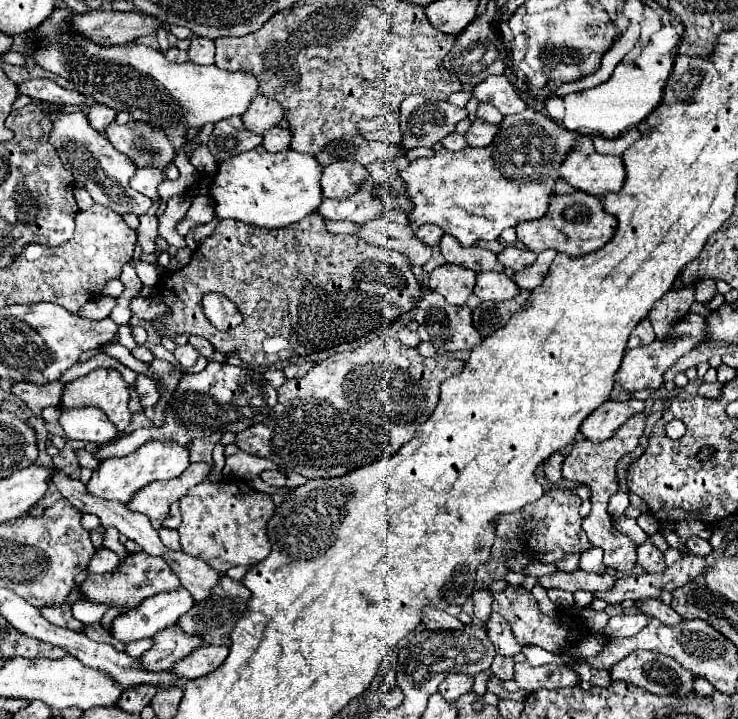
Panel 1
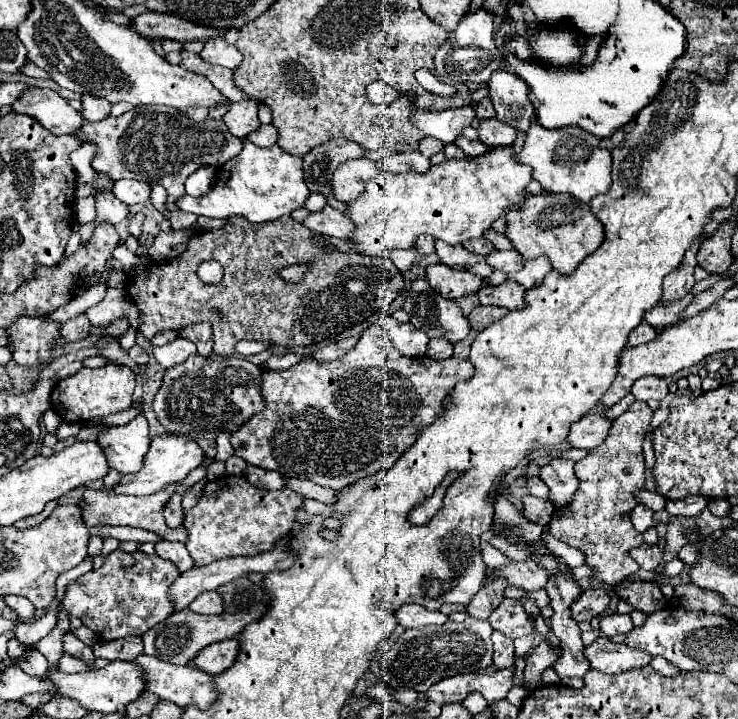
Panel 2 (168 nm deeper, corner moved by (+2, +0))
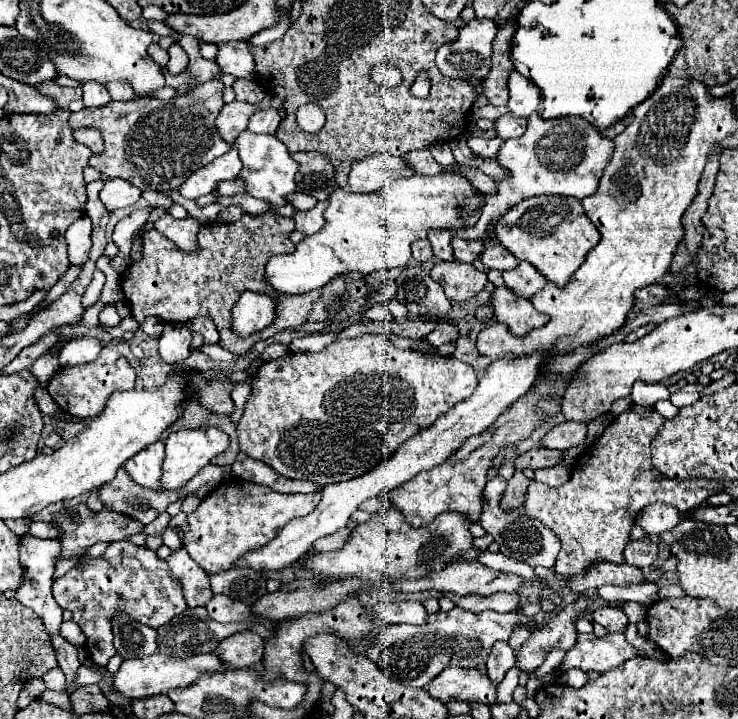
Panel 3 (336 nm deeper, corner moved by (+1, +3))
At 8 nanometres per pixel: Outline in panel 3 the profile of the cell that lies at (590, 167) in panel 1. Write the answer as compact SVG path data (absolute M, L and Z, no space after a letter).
M539 113L531 115L525 135L505 141L499 153L495 155L495 161L507 171L507 177L503 181L497 181L497 193L483 195L485 199L483 207L477 197L471 197L467 201L467 211L475 209L481 211L477 223L463 229L451 229L451 233L461 239L485 241L487 231L491 231L493 223L499 217L503 217L509 211L509 207L517 205L523 199L537 195L563 195L583 199L593 195L597 191L599 185L597 179L603 173L603 167L607 165L607 159L611 159L611 151L613 141L603 137L599 129L591 127L591 123L587 123L585 119L579 117L543 119Z

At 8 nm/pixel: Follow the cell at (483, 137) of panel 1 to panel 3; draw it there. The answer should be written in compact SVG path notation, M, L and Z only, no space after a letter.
M503 115L495 121L495 131L497 137L501 139L513 139L513 137L521 137L523 131L527 129L527 119L525 117L517 117L517 115Z

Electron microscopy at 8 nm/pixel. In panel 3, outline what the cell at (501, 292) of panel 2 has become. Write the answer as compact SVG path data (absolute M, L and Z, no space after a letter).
M507 287L495 289L491 297L499 323L507 325L507 329L517 337L523 337L549 321L549 315L537 313L531 301L515 295L513 291L507 291Z

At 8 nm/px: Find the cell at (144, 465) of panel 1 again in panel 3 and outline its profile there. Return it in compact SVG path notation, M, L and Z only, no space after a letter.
M219 427L195 429L195 431L177 431L165 439L165 463L162 465L161 483L166 490L183 487L201 467L209 465L213 457L223 453L229 447L229 435Z

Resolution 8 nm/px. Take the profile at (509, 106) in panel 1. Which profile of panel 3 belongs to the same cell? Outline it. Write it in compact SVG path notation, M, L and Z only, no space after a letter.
M513 71L509 77L509 103L507 103L511 113L519 117L529 117L539 109L539 101L541 101L539 87L535 87L531 79Z

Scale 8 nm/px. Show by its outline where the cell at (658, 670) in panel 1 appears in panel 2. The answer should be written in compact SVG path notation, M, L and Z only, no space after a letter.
M598 638L596 644L586 646L584 656L588 658L592 670L600 670L604 674L620 674L632 668L642 668L652 660L652 656L644 650L636 650L626 644L614 644L606 638Z

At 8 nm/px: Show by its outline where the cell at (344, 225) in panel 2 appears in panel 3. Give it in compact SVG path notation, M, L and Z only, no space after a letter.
M327 201L317 203L317 205L315 205L313 209L309 209L309 211L297 211L297 213L293 215L295 229L301 231L303 235L311 235L311 233L319 231L319 229L323 227L323 223L325 223L325 217L323 217L325 209L327 209Z

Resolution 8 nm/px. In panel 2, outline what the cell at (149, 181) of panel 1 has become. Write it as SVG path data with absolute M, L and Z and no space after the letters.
M116 180L114 182L114 196L126 204L140 204L150 200L150 184L140 180Z

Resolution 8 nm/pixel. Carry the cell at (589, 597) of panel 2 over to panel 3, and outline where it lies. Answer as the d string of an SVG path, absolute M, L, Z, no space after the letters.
M581 599L577 603L567 605L549 621L549 625L543 625L543 627L539 627L539 631L531 633L531 637L521 645L521 649L515 651L515 667L519 671L533 671L543 663L543 659L549 651L561 649L563 639L577 639L575 619L577 619L579 611L585 611L589 607L589 603L593 603L593 601Z

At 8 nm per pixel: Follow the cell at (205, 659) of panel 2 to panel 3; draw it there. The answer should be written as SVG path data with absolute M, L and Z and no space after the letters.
M247 629L223 639L223 643L217 649L217 655L231 669L245 669L261 663L263 651L265 651L265 637L257 631Z

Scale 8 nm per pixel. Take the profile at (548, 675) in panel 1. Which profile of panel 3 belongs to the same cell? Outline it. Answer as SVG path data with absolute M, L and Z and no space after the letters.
M445 667L429 685L427 693L443 703L459 699L459 701L477 701L477 703L493 703L497 687L491 687L485 673L477 669L463 667Z

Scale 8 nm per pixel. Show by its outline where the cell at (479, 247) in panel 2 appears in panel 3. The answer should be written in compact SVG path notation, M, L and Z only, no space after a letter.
M453 237L451 245L453 245L455 261L459 263L473 263L483 251L483 241L465 241L465 239Z

